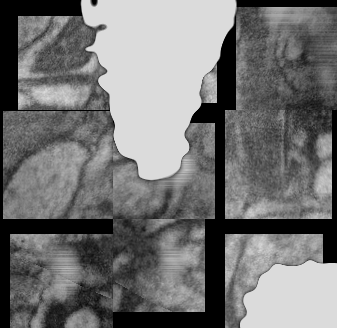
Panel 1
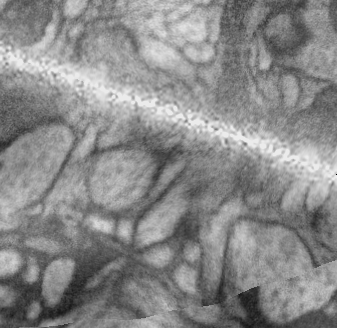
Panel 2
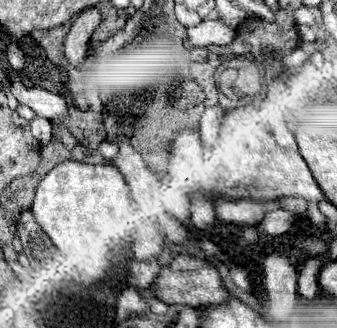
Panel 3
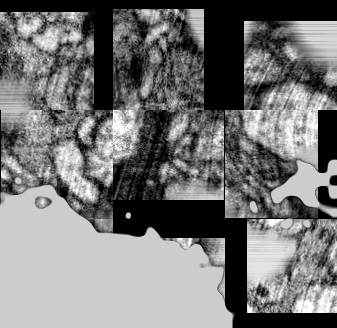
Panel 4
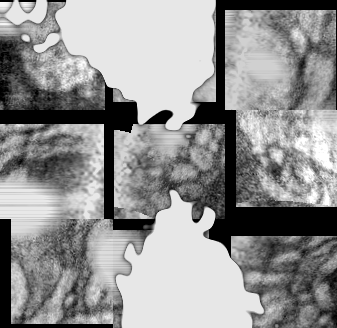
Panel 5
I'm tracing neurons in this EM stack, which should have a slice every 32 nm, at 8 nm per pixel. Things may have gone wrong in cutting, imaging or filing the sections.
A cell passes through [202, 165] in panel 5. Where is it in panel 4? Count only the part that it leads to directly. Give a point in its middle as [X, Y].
[25, 27]

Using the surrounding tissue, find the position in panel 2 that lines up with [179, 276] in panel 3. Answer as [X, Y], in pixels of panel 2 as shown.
[158, 298]

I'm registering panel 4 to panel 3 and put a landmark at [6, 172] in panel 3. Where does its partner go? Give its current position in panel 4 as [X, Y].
[259, 301]

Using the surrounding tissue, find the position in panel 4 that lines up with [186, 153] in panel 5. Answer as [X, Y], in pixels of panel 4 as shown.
[44, 18]

